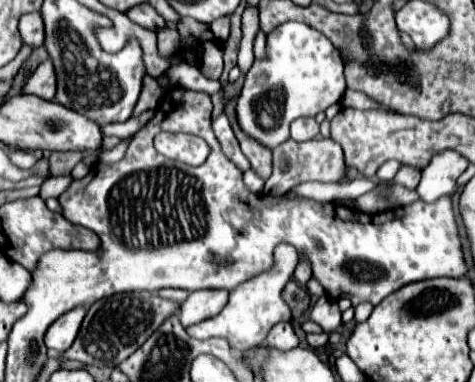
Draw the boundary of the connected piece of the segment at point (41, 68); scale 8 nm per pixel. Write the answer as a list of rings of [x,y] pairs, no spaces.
[[[50,59],[42,61],[36,67],[36,71],[26,79],[22,91],[36,95],[40,99],[54,99],[54,95],[56,95],[56,75],[54,75],[54,67],[52,67]]]

